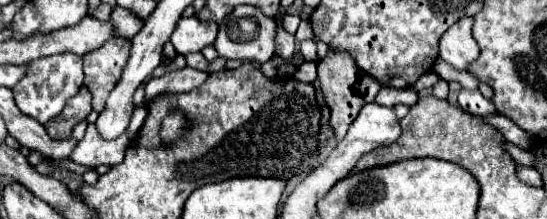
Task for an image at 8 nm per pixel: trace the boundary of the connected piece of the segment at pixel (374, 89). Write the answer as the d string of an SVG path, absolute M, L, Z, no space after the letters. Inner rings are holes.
M329 49L321 63L323 65L317 65L317 77L321 81L321 89L325 93L325 101L331 107L331 127L333 127L337 139L343 139L345 133L347 133L347 127L357 117L361 107L371 103L377 97L377 93L381 91L383 85L379 81L375 81L367 73L363 73L363 81L357 81L361 69L355 65L355 59L349 53L343 53L341 49Z

